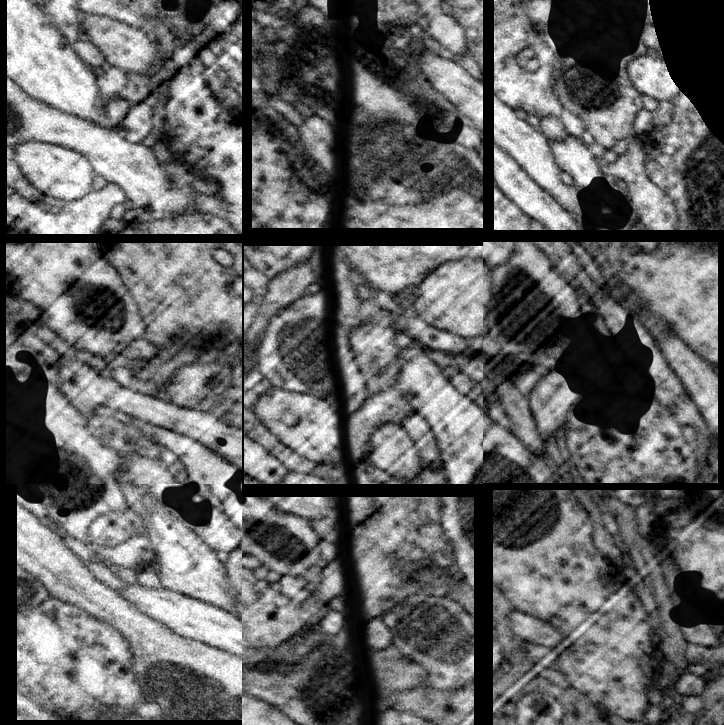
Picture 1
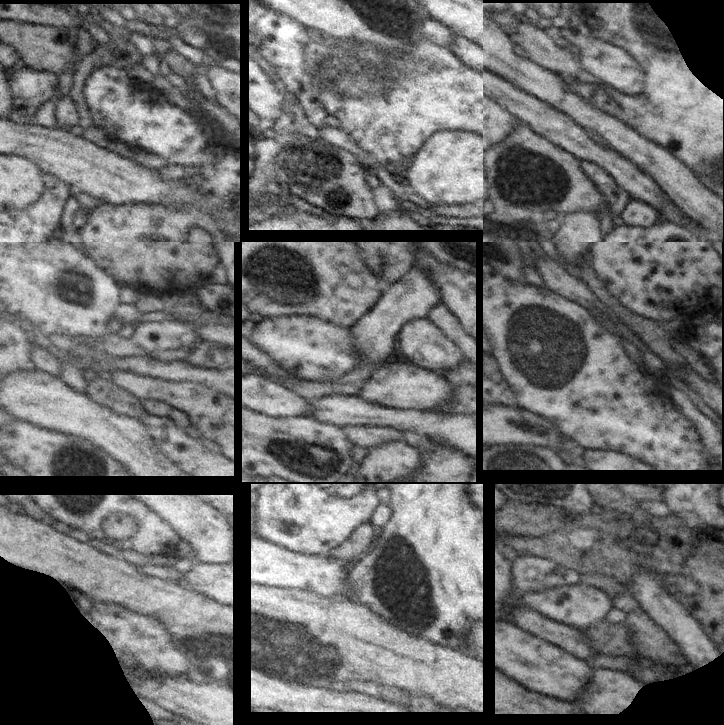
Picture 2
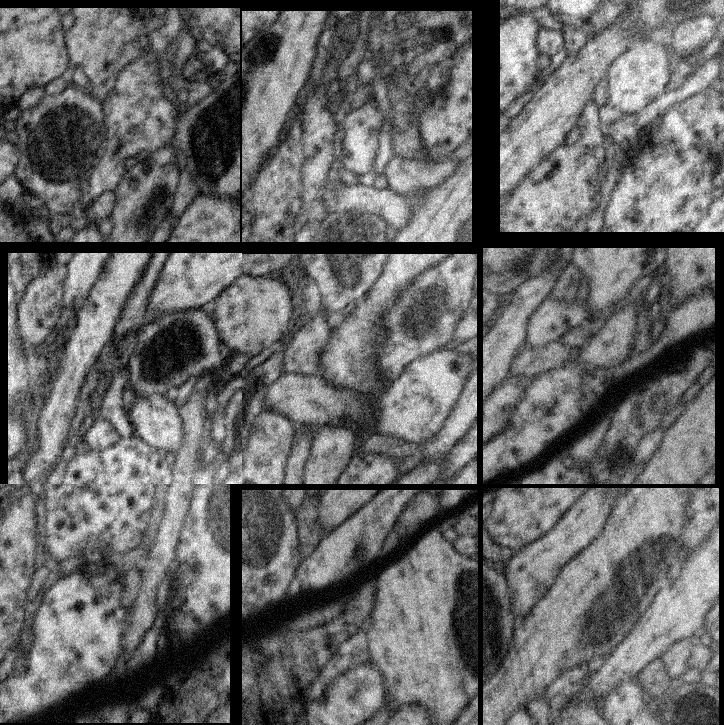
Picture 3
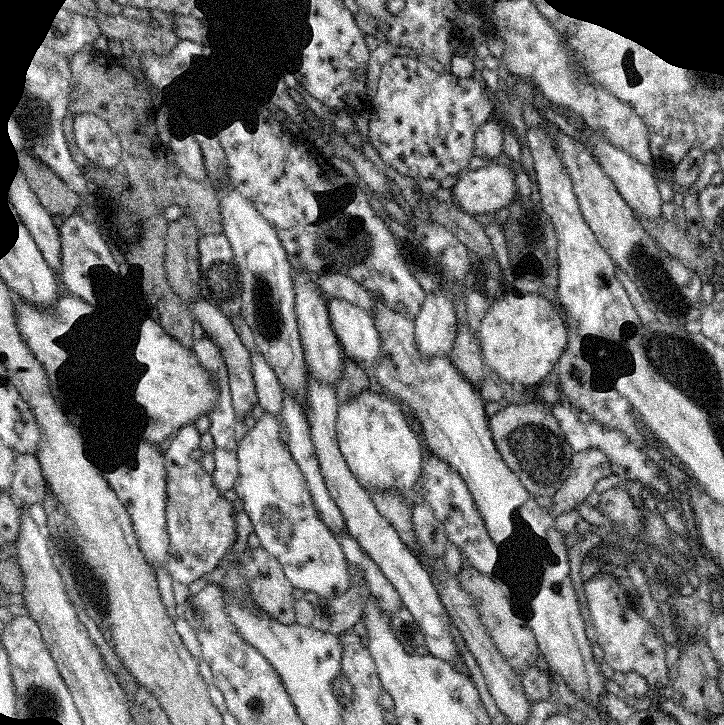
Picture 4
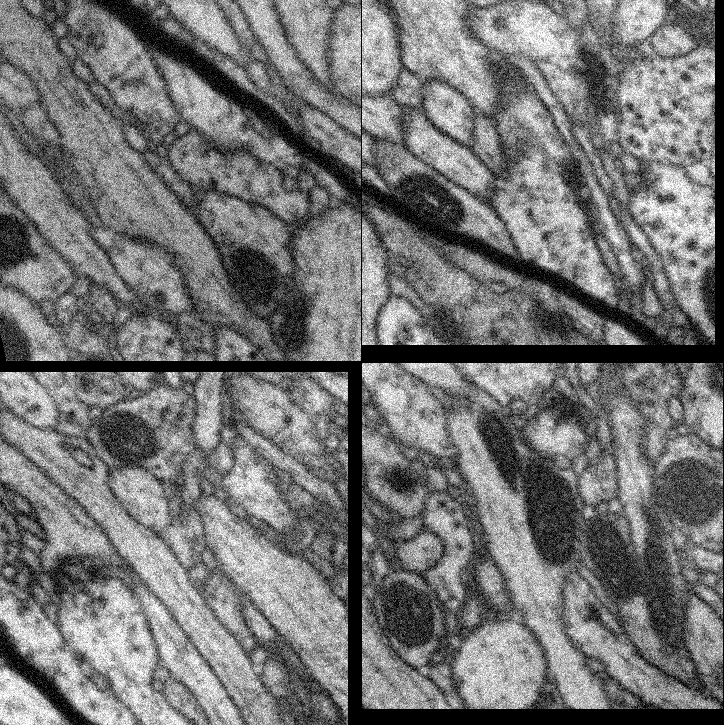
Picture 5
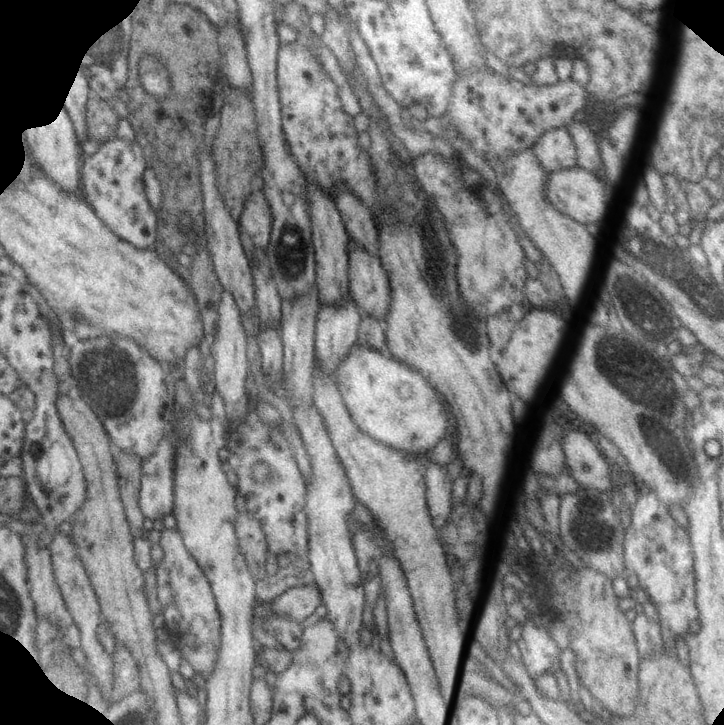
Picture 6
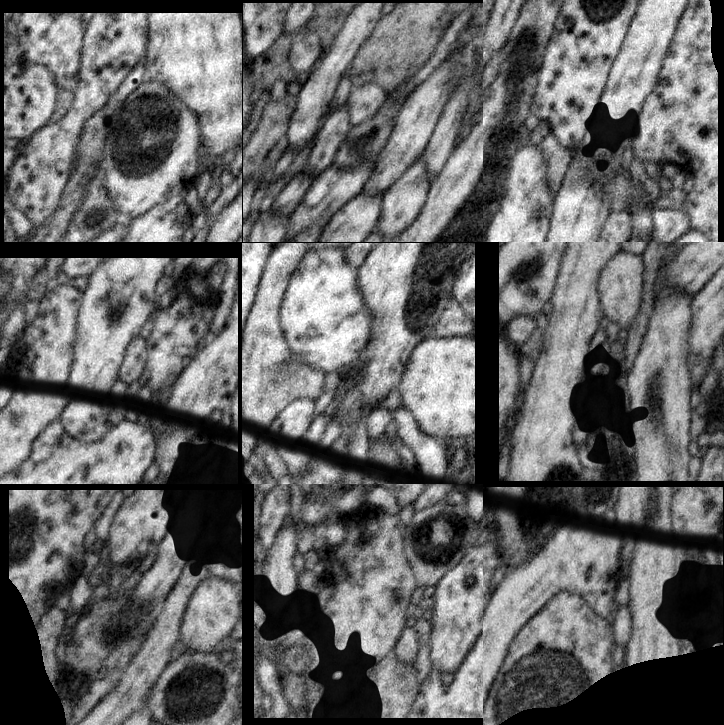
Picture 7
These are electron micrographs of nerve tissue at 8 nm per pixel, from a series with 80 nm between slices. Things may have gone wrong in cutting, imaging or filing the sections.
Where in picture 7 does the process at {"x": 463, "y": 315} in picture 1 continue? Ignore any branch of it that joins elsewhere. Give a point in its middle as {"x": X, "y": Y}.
{"x": 450, "y": 384}

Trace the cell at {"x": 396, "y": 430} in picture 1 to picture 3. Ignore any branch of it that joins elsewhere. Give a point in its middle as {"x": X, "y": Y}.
{"x": 333, "y": 446}

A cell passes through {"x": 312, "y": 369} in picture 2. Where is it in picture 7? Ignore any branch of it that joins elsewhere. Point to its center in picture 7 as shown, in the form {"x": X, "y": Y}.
{"x": 324, "y": 319}

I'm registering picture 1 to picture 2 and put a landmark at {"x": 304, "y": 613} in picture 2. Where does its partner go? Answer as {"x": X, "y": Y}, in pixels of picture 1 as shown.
{"x": 241, "y": 684}

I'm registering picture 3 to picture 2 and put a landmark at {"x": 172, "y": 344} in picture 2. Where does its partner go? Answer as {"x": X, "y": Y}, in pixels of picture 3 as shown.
{"x": 553, "y": 325}

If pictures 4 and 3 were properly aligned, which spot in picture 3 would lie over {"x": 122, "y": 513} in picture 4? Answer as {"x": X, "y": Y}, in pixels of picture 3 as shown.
{"x": 566, "y": 571}

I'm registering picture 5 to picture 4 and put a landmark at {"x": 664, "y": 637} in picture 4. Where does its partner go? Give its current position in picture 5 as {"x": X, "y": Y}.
{"x": 275, "y": 442}

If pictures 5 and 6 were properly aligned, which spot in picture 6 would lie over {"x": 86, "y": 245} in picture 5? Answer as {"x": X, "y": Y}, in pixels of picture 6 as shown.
{"x": 37, "y": 537}

